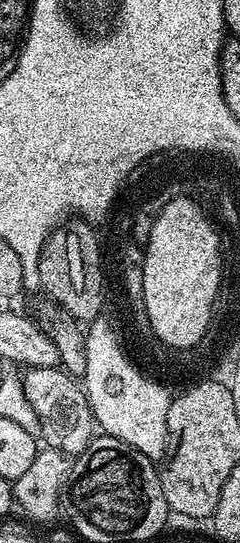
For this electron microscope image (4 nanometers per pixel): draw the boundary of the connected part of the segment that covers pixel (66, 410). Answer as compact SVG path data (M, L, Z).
M57 366L30 368L22 376L22 385L32 410L36 410L36 418L42 427L41 439L45 447L65 452L71 458L81 456L96 435L96 425L90 412L90 403L86 401L85 391L80 387L79 381Z

